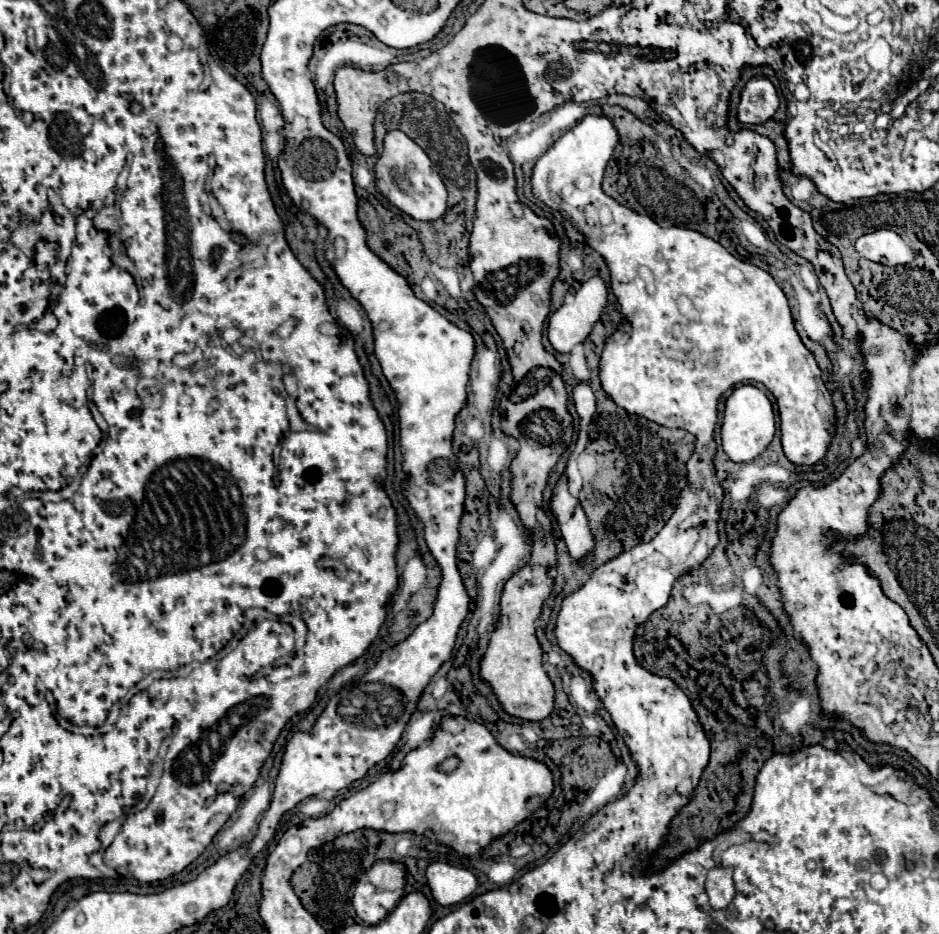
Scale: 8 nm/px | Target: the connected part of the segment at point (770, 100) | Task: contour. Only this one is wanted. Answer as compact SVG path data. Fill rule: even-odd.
M754 76L746 82L736 108L740 124L764 124L780 106L774 84L766 76Z

